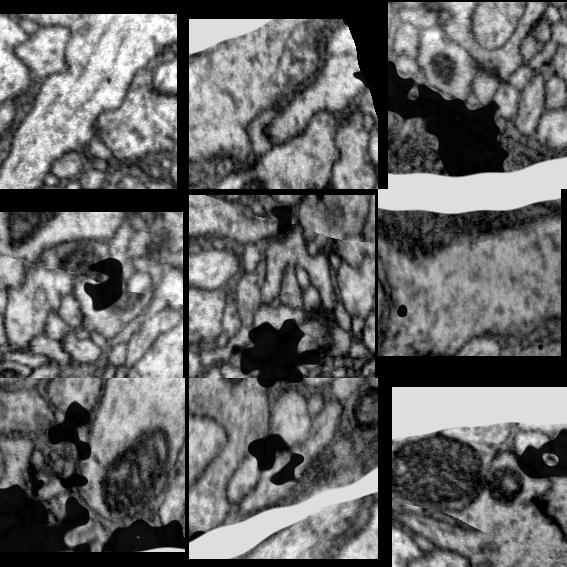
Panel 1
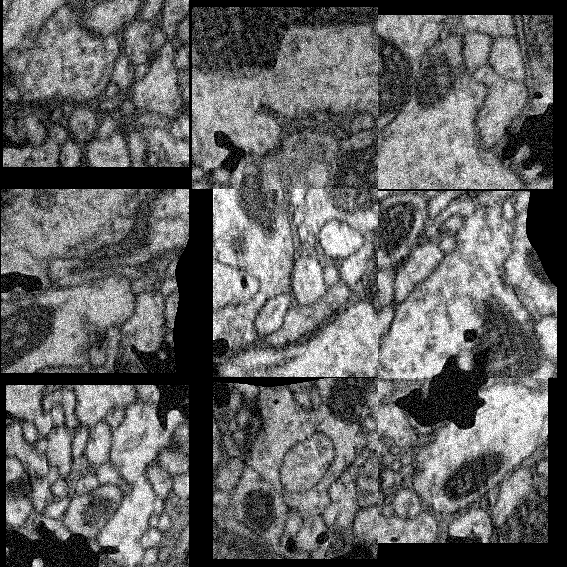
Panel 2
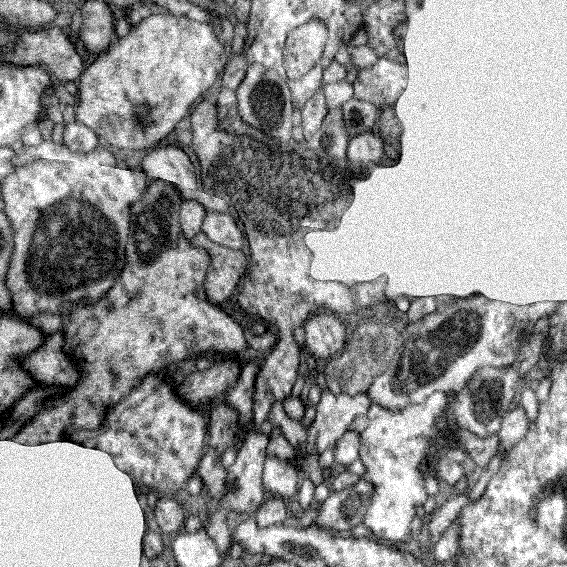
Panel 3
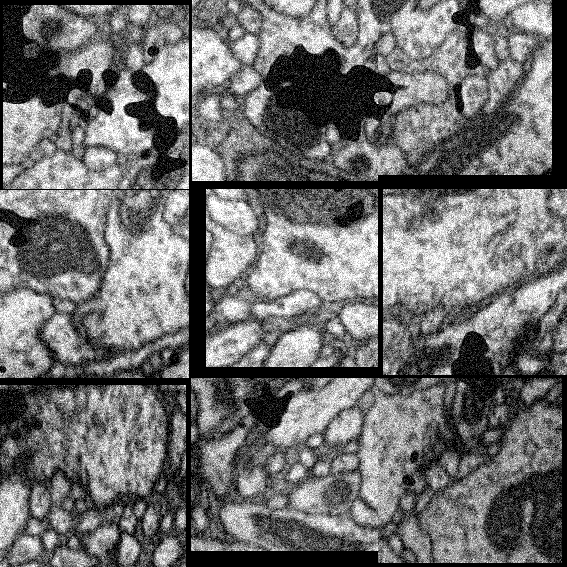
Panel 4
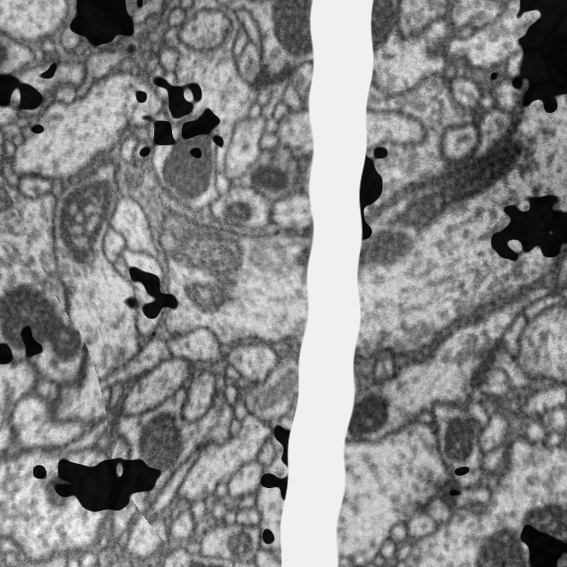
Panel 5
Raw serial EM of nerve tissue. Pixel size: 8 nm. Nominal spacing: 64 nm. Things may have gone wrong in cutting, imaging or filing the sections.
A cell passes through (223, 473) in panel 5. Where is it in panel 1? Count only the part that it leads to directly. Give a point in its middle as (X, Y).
(356, 290)

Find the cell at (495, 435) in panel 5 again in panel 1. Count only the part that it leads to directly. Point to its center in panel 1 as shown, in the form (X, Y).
(138, 345)

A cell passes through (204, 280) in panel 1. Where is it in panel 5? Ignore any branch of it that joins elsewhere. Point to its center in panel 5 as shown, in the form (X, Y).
(153, 389)

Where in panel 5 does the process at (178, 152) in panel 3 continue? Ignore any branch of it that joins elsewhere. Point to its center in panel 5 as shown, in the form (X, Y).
(131, 221)

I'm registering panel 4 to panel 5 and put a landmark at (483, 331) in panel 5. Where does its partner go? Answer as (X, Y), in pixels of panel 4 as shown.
(522, 308)

